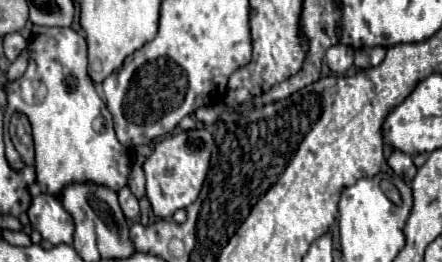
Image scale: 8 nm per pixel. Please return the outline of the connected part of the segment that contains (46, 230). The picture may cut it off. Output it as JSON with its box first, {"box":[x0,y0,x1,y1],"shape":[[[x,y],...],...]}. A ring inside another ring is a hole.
{"box":[27,195,73,245],"shape":[[[37,195],[31,199],[31,207],[27,209],[31,227],[41,233],[53,245],[73,241],[73,221],[71,215],[63,209],[61,201],[55,195]]]}

